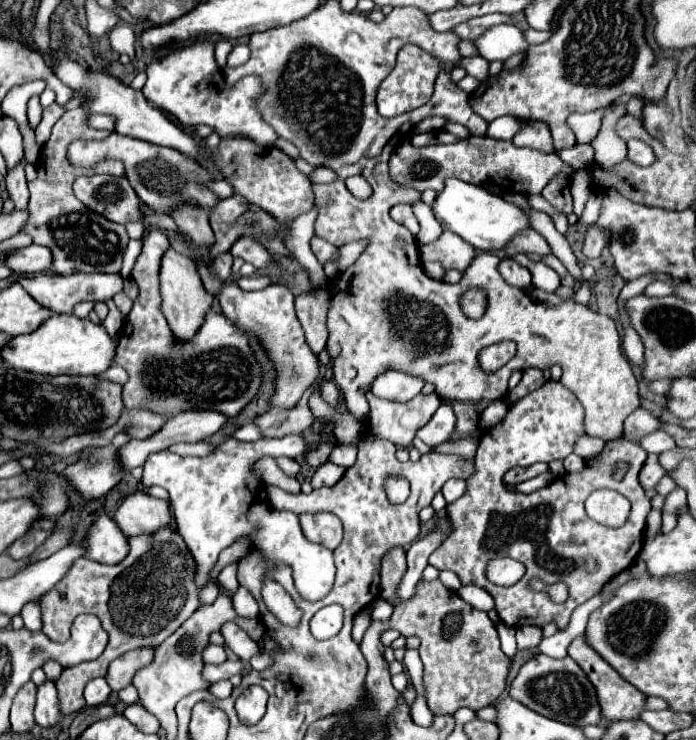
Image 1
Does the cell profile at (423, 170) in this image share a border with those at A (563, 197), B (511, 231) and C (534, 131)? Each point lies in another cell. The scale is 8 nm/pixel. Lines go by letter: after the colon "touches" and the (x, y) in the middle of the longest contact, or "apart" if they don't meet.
A: touches (552, 178)
B: touches (460, 180)
C: touches (532, 147)

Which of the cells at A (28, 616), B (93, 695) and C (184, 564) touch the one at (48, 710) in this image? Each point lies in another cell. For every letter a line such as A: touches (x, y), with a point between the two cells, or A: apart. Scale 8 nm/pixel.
A: apart
B: apart
C: touches (58, 698)

